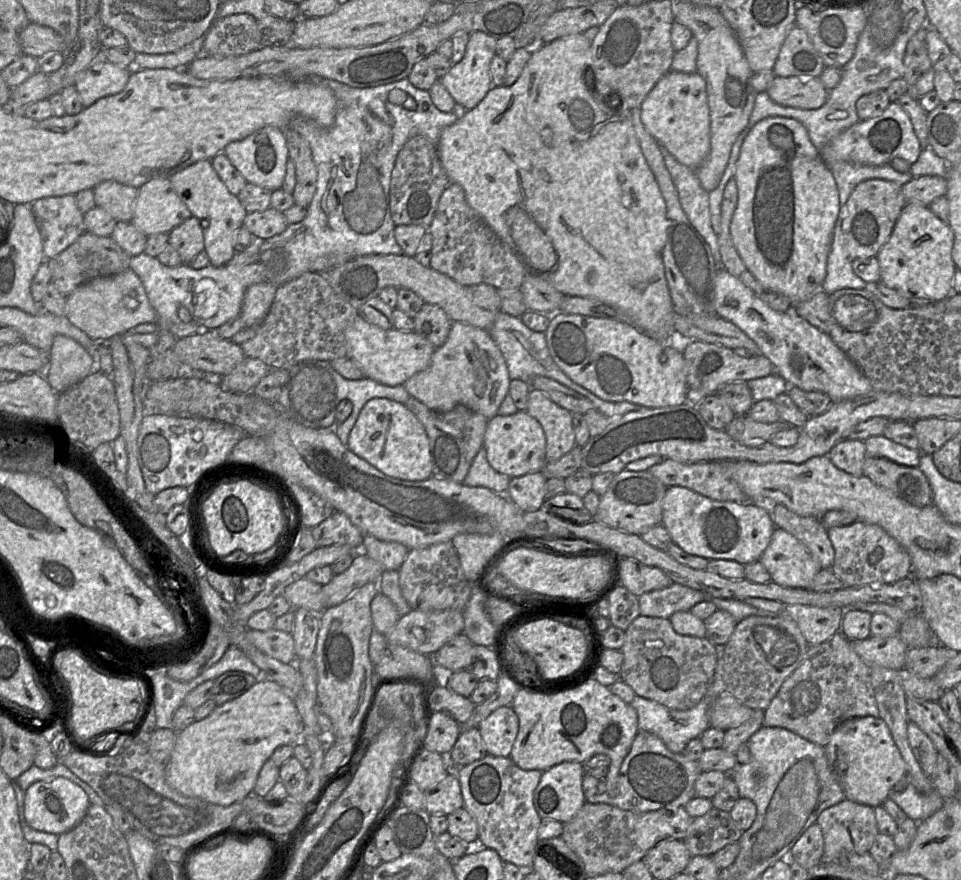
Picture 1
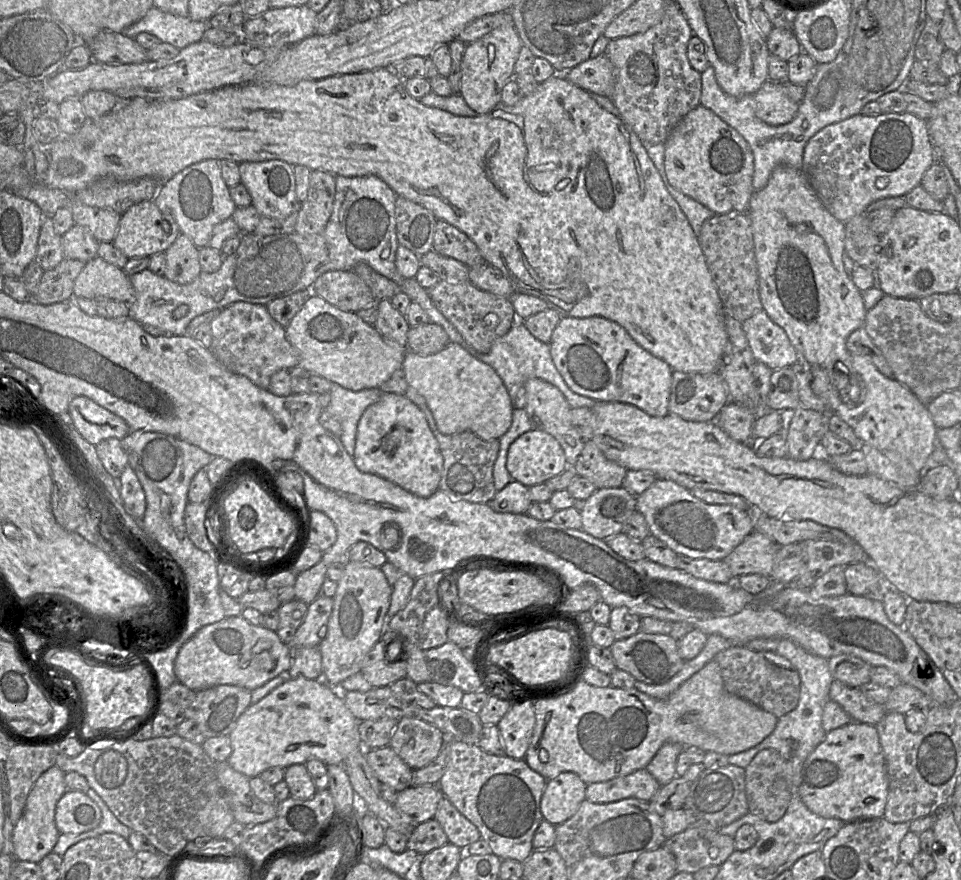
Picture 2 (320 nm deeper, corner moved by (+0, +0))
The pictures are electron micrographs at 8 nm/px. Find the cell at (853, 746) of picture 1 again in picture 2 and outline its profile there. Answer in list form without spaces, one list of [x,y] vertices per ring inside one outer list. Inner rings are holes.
[[[851,722],[827,733],[826,738],[806,758],[802,771],[799,795],[814,814],[823,818],[840,819],[845,823],[884,817],[889,793],[886,762],[875,726]]]

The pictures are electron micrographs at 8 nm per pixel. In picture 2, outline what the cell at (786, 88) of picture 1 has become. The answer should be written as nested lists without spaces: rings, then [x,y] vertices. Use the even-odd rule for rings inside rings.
[[[767,80],[753,95],[755,115],[769,125],[782,125],[792,121],[799,103],[792,101],[781,82]]]

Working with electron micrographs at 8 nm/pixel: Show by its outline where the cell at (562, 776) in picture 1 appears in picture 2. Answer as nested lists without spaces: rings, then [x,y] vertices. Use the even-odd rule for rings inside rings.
[[[562,772],[547,780],[540,801],[544,820],[558,826],[571,818],[586,799],[586,786],[573,772]]]

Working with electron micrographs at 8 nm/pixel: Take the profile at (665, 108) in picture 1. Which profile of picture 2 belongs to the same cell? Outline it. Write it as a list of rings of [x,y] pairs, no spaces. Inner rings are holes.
[[[698,105],[696,108],[687,113],[682,120],[676,125],[676,127],[671,131],[667,140],[664,143],[665,153],[664,153],[664,165],[665,172],[669,183],[678,191],[683,194],[693,198],[699,203],[706,206],[714,214],[727,214],[731,212],[747,212],[751,196],[755,192],[752,185],[753,174],[754,174],[754,155],[748,144],[748,142],[731,126],[724,122],[719,116],[717,116],[712,110],[704,107],[703,105]]]

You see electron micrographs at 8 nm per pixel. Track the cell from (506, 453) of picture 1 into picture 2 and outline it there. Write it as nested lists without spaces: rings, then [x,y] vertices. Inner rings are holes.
[[[538,428],[520,435],[508,449],[506,468],[513,480],[527,487],[544,483],[567,467],[560,443]]]

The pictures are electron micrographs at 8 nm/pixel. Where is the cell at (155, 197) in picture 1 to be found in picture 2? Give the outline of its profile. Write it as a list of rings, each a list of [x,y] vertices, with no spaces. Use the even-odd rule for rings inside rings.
[[[152,200],[143,201],[131,206],[122,214],[113,245],[128,259],[150,257],[164,253],[180,234],[175,220],[163,213]]]

